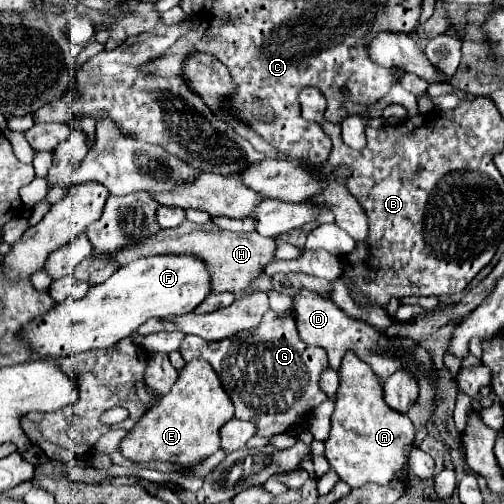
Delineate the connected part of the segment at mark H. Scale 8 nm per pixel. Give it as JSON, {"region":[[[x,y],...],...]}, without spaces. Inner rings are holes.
{"region":[[[184,221],[182,225],[174,229],[164,229],[156,239],[150,239],[142,247],[134,247],[128,251],[120,251],[120,255],[98,255],[98,259],[112,259],[118,261],[120,265],[126,265],[138,257],[148,257],[148,255],[158,255],[158,253],[194,253],[204,259],[210,275],[212,275],[212,289],[214,293],[230,291],[234,295],[242,295],[248,289],[252,289],[254,279],[258,279],[264,269],[274,263],[276,255],[276,241],[258,235],[256,231],[252,233],[230,233],[218,229],[214,223],[206,225],[196,225],[190,221]]]}

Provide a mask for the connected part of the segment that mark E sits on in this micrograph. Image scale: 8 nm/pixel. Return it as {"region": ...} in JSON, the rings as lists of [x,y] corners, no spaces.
{"region":[[[194,359],[178,371],[172,389],[162,395],[120,443],[122,455],[132,461],[170,461],[190,467],[220,447],[220,427],[234,417],[234,405],[216,371],[204,359]]]}

